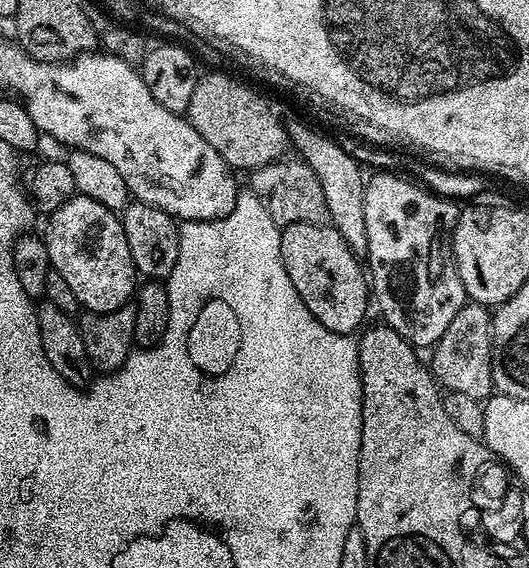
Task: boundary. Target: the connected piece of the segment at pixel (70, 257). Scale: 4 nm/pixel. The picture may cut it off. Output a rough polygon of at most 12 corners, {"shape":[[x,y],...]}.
{"shape":[[78,194],[50,213],[54,275],[89,312],[132,299],[123,221]]}

